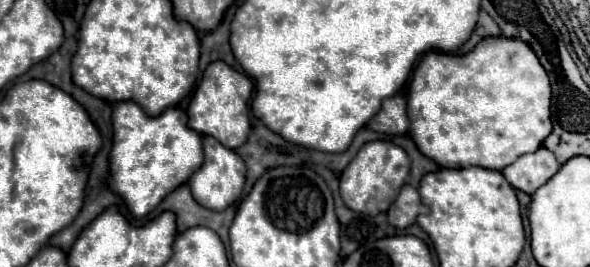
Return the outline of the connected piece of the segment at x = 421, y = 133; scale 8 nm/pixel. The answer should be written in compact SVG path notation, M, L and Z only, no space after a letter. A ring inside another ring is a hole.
M489 37L483 39L467 55L427 53L413 73L407 95L407 115L411 121L409 133L419 151L433 159L439 167L465 169L479 165L501 171L517 157L533 153L551 133L551 87L545 69L541 67L533 49L515 39Z

